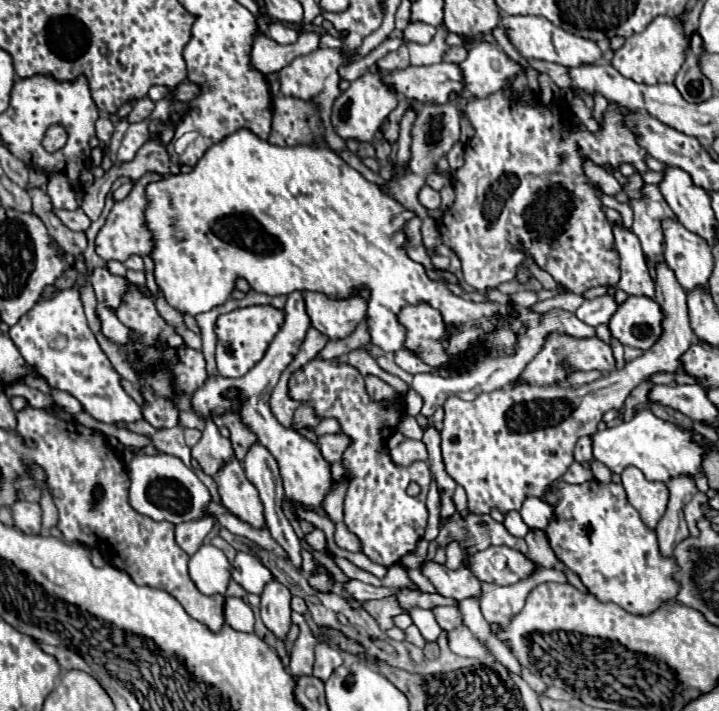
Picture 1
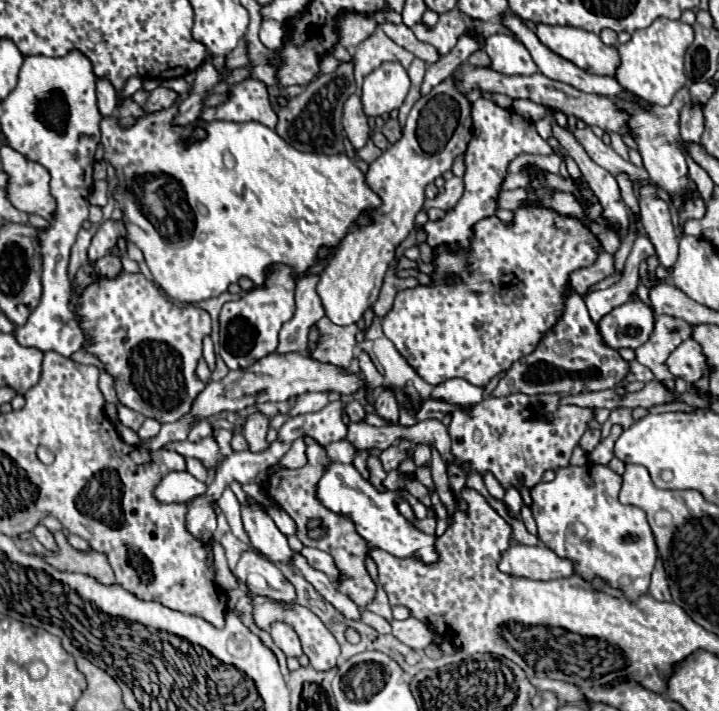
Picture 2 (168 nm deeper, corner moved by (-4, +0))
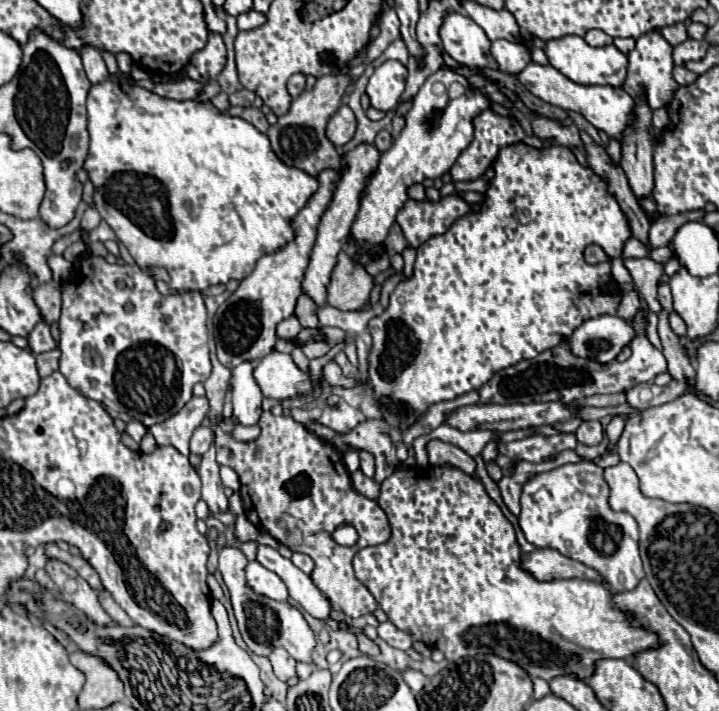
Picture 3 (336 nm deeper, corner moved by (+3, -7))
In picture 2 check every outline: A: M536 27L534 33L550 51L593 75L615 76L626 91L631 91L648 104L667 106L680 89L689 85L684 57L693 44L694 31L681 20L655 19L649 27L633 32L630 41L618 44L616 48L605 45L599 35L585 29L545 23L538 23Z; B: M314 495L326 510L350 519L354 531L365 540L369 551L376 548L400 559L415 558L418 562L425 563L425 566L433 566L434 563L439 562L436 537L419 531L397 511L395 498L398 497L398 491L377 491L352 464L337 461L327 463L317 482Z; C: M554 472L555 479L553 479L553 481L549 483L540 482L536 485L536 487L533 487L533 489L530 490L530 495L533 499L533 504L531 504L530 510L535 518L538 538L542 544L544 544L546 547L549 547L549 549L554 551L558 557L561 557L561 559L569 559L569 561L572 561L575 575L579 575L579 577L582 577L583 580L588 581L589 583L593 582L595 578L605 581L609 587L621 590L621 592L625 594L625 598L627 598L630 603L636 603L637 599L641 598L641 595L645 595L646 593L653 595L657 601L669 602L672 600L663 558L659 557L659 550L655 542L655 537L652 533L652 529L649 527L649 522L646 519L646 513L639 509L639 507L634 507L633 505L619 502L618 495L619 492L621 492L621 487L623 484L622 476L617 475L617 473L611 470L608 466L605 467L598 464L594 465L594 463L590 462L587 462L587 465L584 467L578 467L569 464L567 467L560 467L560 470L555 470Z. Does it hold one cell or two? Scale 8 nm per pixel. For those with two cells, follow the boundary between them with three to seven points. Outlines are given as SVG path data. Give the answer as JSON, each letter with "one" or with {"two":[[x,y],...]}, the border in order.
{"A":{"two":[[616,48],[619,61],[613,72],[614,75]]},"B":"one","C":{"two":[[659,557],[650,575],[648,592]]}}

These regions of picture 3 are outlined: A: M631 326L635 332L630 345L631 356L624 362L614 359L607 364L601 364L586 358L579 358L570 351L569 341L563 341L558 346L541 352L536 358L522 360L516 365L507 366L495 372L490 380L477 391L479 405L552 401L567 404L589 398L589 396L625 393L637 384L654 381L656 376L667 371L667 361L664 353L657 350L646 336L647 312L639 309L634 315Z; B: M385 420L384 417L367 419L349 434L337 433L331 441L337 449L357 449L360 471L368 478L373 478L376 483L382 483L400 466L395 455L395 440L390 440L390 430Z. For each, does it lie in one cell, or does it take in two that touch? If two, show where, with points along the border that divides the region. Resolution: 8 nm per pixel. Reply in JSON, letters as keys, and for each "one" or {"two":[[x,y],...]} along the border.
{"A":"one","B":{"two":[[358,450],[365,450],[373,458],[373,477]]}}

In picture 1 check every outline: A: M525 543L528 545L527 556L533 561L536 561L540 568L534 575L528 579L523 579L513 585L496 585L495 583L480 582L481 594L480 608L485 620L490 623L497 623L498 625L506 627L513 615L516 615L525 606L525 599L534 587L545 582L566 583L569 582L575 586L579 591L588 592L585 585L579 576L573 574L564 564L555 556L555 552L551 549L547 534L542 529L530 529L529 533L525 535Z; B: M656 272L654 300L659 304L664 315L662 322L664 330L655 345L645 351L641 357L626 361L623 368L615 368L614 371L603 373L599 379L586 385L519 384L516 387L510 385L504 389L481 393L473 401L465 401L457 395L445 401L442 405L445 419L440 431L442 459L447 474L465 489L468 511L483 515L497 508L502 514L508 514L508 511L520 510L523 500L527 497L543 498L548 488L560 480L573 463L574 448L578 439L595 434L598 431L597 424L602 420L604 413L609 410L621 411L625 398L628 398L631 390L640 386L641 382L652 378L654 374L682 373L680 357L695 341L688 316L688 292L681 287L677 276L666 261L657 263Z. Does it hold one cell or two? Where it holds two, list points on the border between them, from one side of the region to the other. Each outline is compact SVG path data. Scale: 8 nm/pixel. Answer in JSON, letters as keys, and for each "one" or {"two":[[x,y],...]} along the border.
{"A":{"two":[[540,568],[557,568],[567,581]]},"B":"one"}

